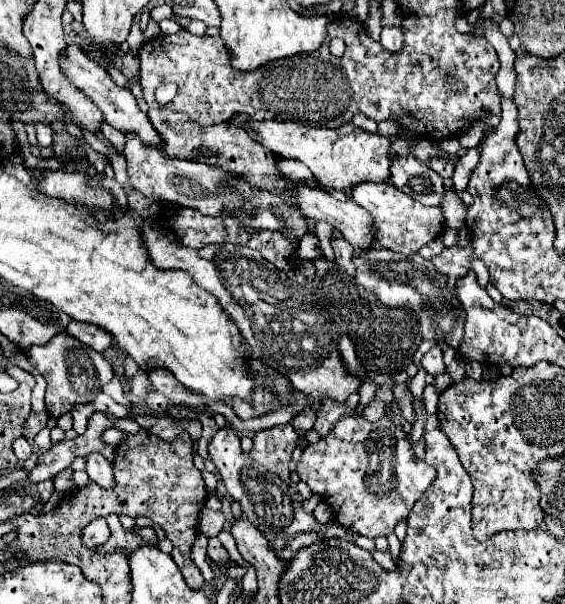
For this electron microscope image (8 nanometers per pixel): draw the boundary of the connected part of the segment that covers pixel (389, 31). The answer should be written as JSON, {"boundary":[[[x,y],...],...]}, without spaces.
{"boundary":[[[384,26],[382,28],[382,36],[380,36],[380,44],[388,50],[388,52],[400,52],[404,38],[402,38],[402,30],[398,26]]]}

